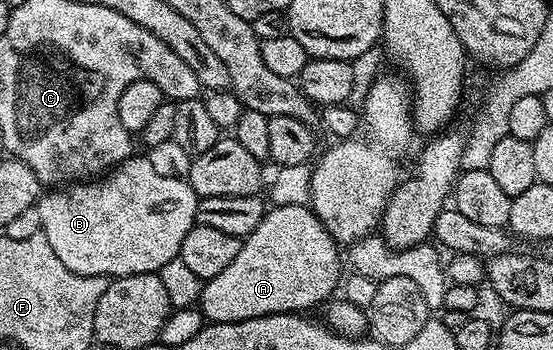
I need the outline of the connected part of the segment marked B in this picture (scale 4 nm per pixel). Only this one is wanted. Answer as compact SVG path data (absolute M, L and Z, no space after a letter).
M132 155L98 179L87 179L66 187L44 192L38 202L41 232L49 239L53 255L77 275L94 277L128 277L138 273L159 273L170 260L178 258L185 235L195 226L199 198L182 176L166 177L155 170L151 161Z

